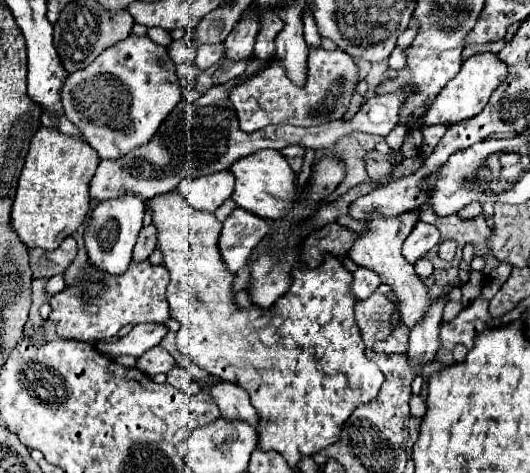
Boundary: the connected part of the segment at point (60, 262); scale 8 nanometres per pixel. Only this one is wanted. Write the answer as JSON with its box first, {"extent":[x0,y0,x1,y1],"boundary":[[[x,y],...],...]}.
{"extent":[29,235,77,277],"boundary":[[[69,235],[65,237],[65,241],[61,241],[61,245],[57,249],[41,249],[41,247],[35,247],[29,255],[31,255],[31,269],[33,269],[33,277],[53,277],[53,275],[59,275],[67,269],[67,265],[73,261],[77,253],[77,243],[75,239]]]}

